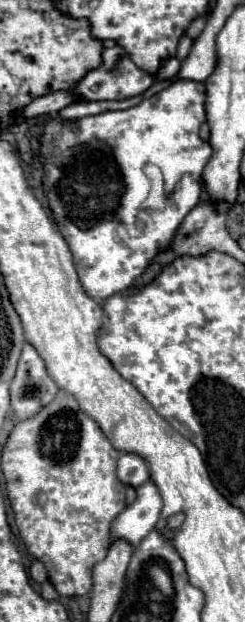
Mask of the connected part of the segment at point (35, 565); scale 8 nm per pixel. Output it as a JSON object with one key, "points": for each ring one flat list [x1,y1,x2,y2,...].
{"points":[[37,559,31,563,29,573,31,573,31,577,33,577,33,581,35,581,35,583,45,583,45,581,47,581,47,571,45,571,43,563,41,563,41,561,37,561]]}

